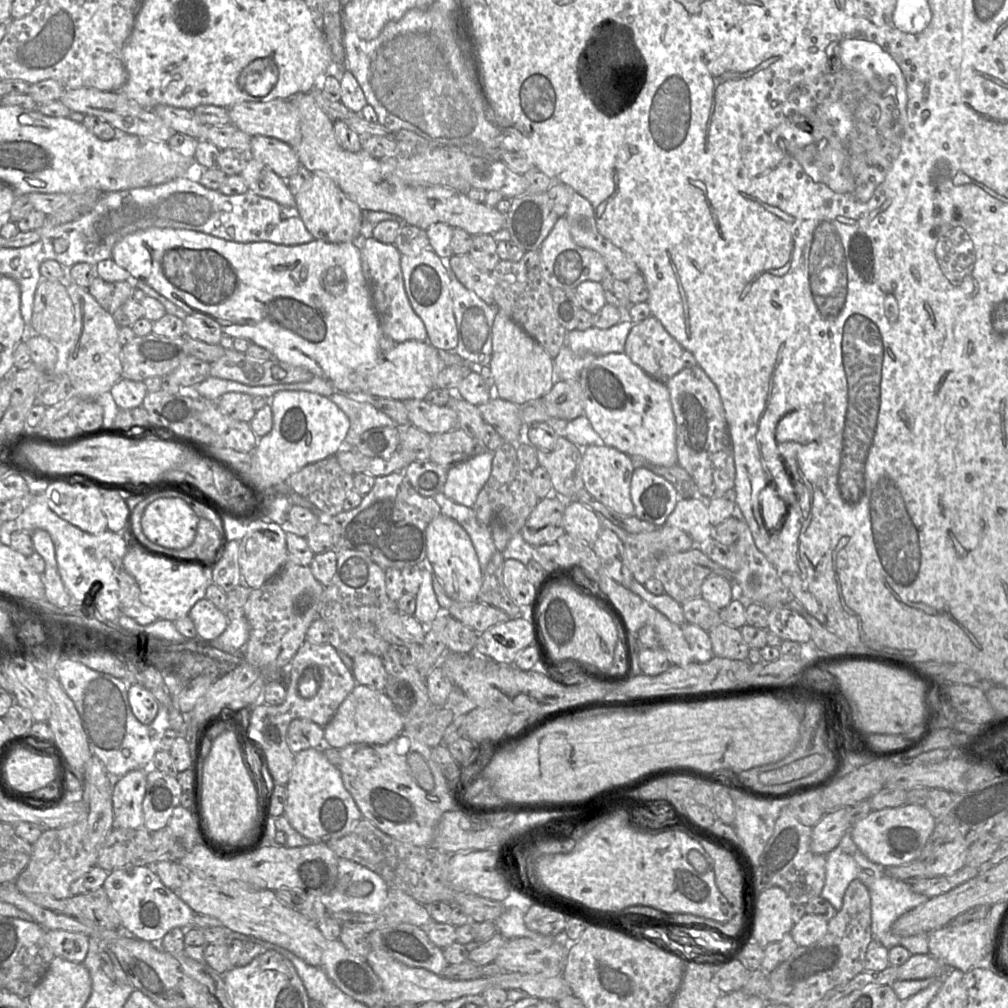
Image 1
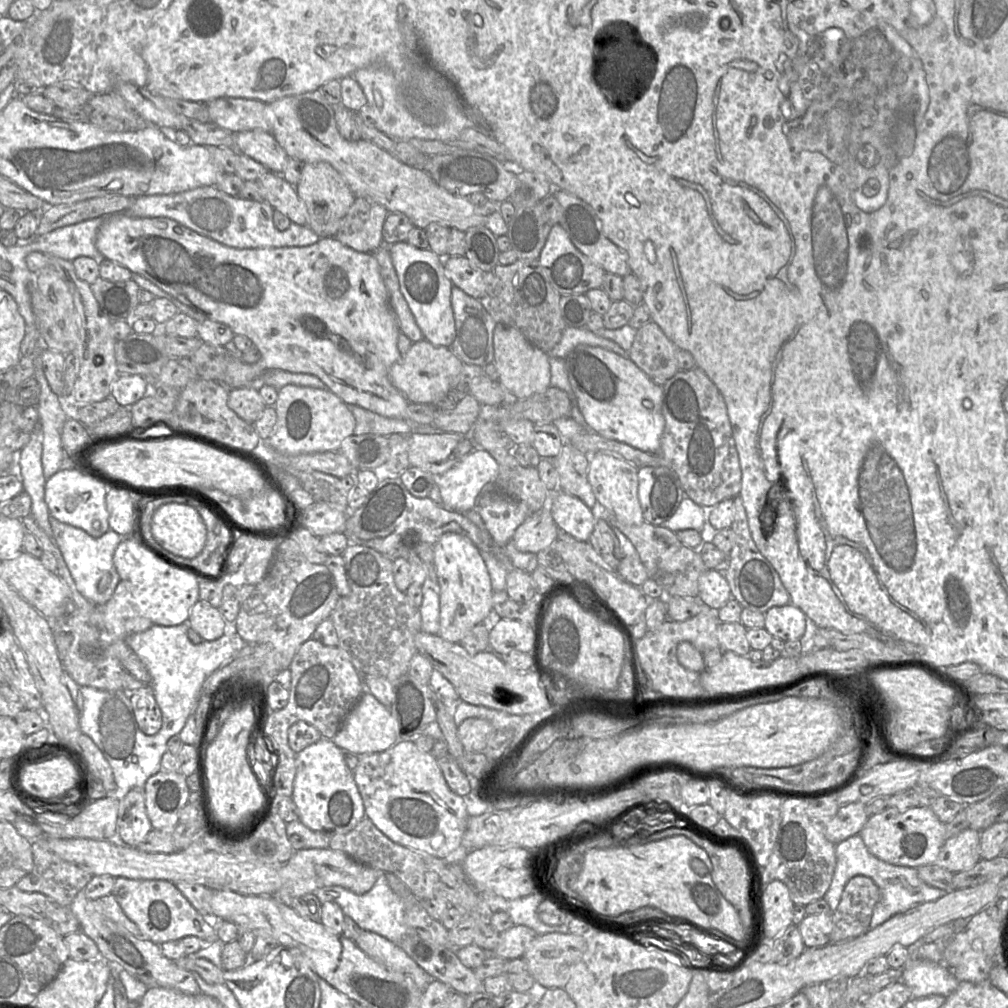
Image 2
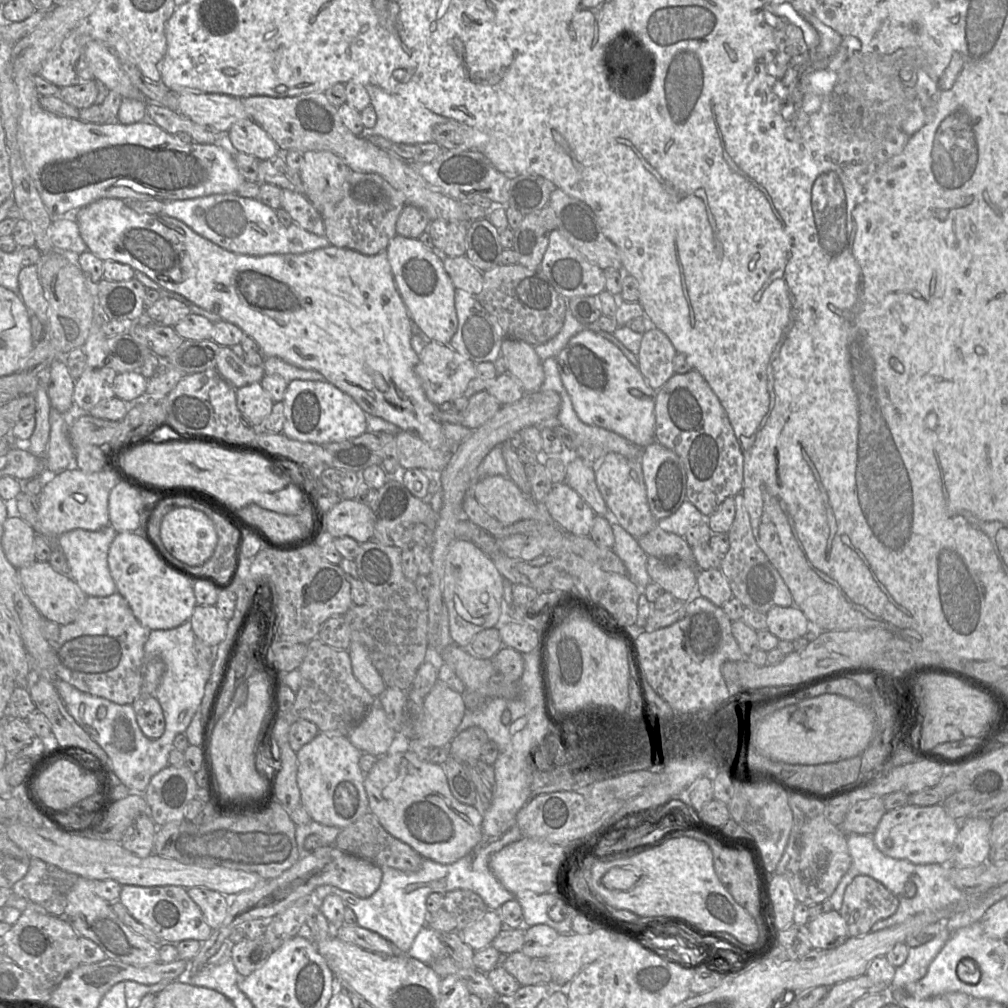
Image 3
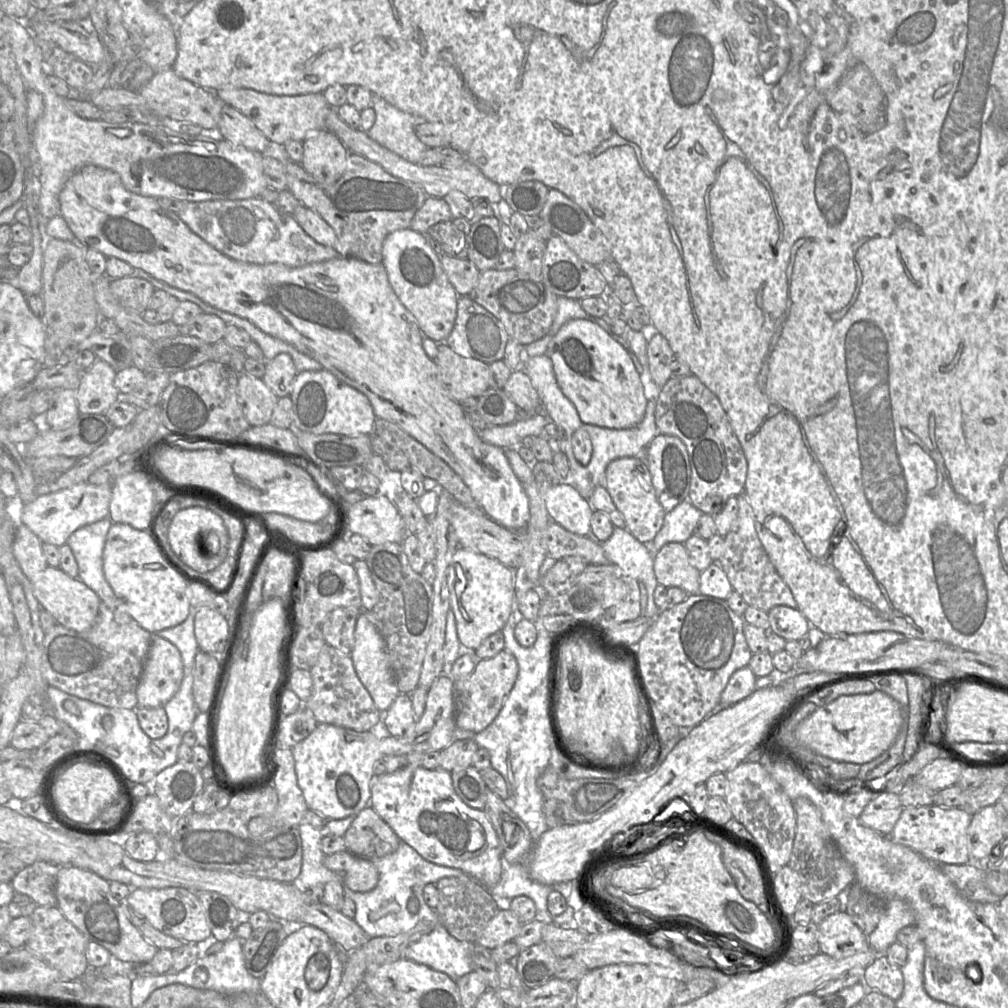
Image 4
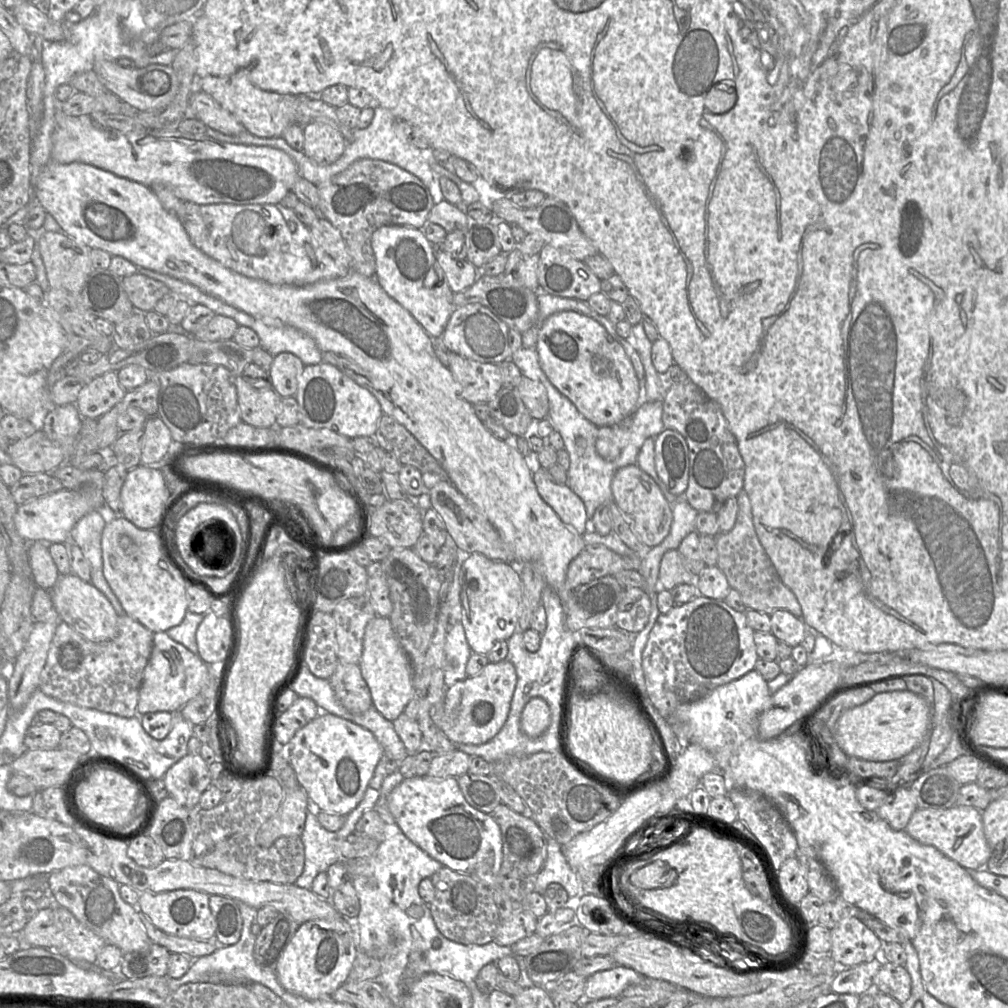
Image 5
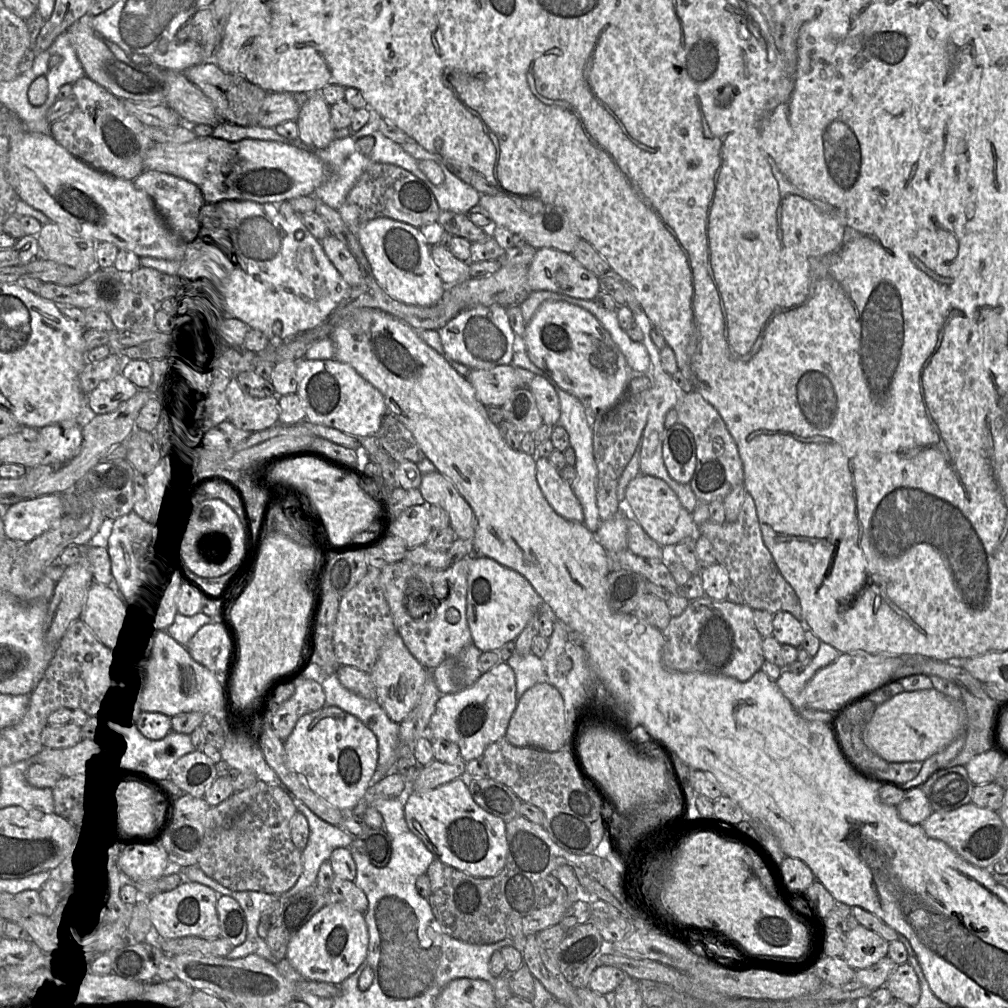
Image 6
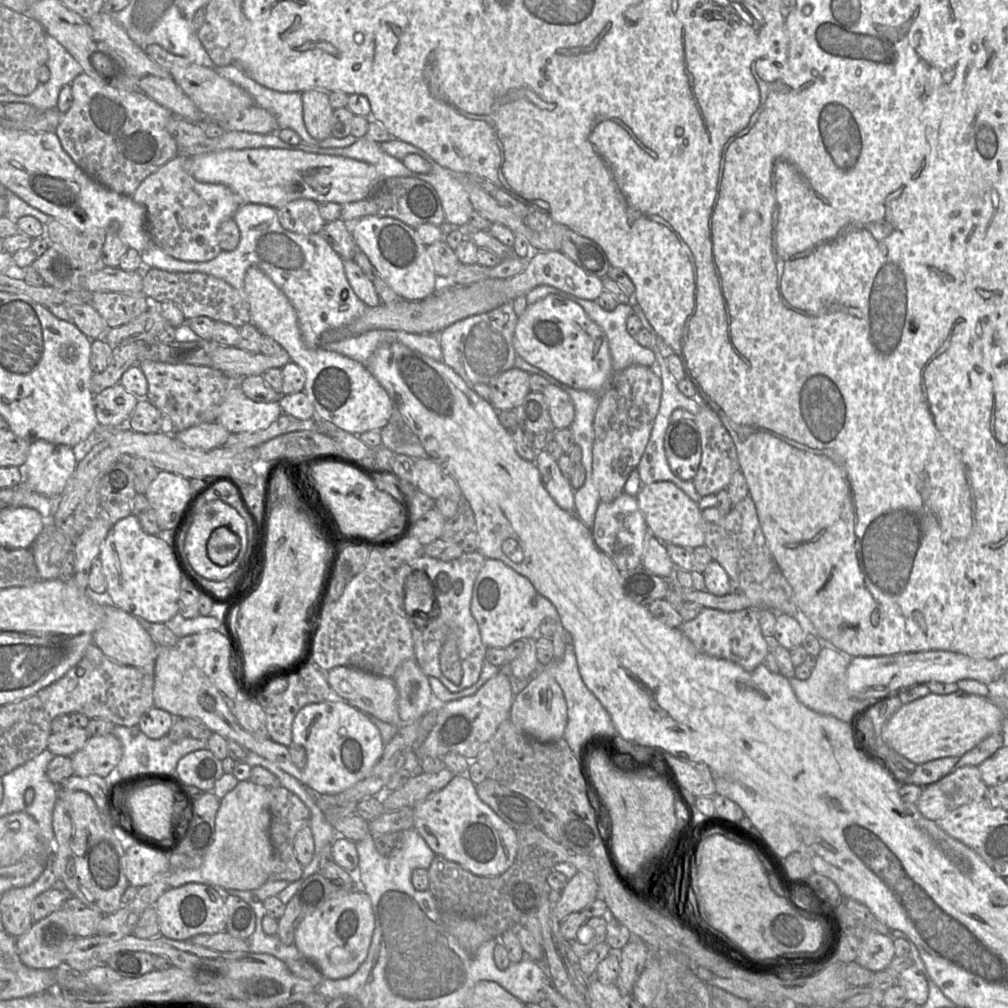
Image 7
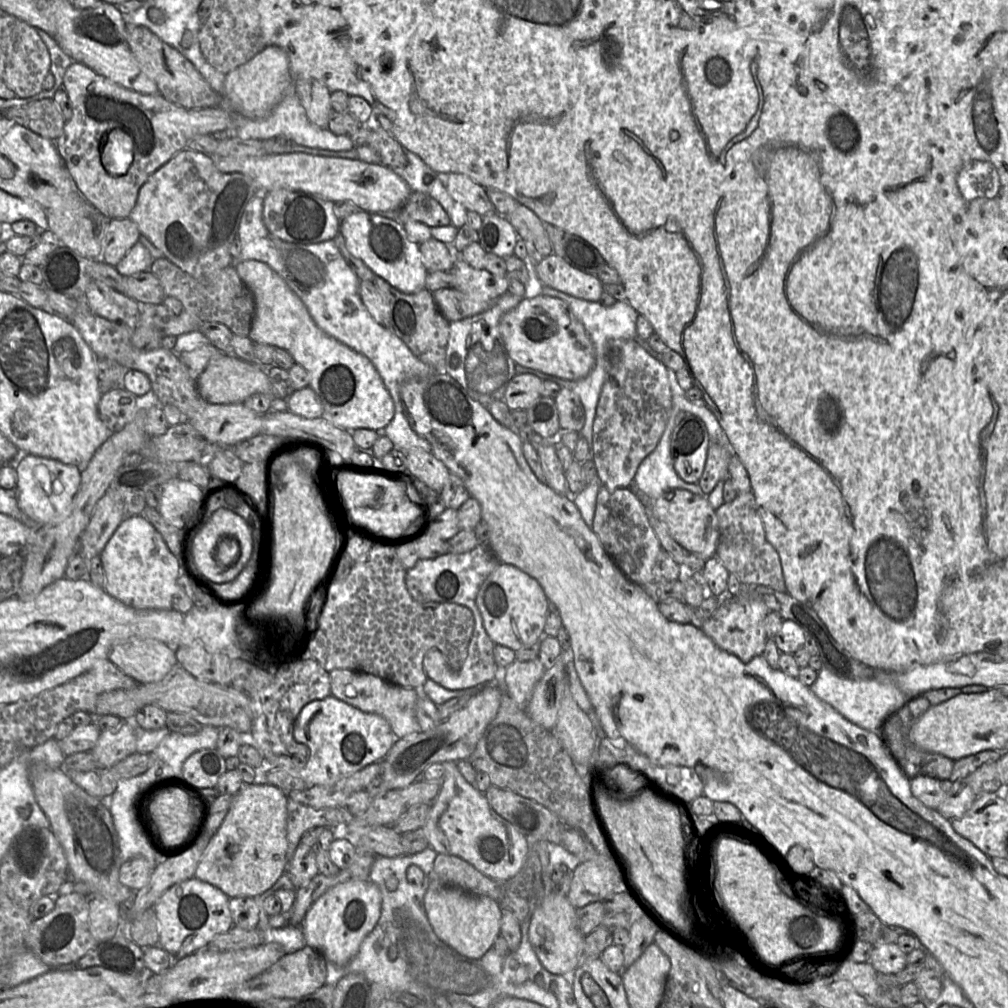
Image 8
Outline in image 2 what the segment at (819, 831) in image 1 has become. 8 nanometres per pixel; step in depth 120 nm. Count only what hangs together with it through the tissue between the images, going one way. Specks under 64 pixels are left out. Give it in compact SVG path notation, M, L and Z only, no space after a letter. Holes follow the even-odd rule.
M849 803L840 806L837 814L824 825L824 834L833 844L839 844L847 838L858 835L869 816L862 803Z

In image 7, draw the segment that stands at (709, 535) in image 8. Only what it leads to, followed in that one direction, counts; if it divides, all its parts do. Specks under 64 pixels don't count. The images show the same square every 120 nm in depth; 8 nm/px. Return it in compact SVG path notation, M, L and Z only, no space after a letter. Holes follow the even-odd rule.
M658 481L642 485L636 495L639 509L648 526L649 533L664 544L689 549L704 545L701 510L685 492L670 481Z

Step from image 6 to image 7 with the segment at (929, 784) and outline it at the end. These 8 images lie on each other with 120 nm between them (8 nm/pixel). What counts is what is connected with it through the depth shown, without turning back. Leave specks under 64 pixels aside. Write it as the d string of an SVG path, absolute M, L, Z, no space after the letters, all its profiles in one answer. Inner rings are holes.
M978 766L957 768L936 784L945 794L949 809L984 799L988 789Z

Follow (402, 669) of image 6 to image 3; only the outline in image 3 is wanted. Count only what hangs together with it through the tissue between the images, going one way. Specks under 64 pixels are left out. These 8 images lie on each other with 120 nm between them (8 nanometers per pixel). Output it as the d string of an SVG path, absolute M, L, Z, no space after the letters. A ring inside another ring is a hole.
M351 642L348 653L353 675L374 698L377 698L386 685L373 666L366 647L359 642Z

